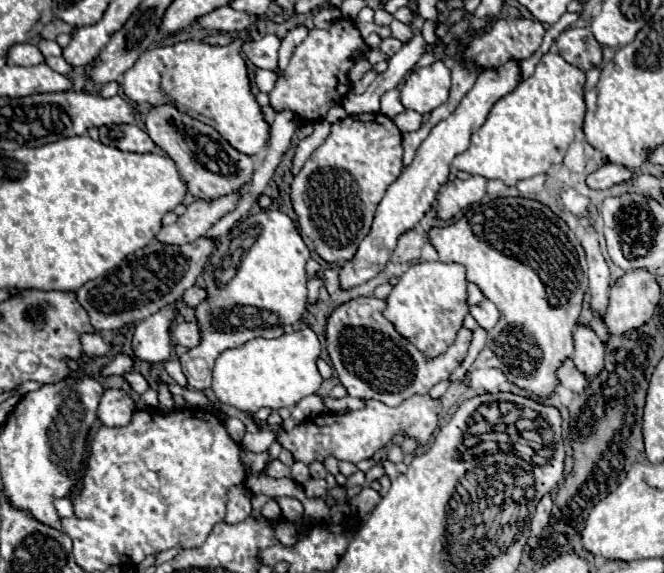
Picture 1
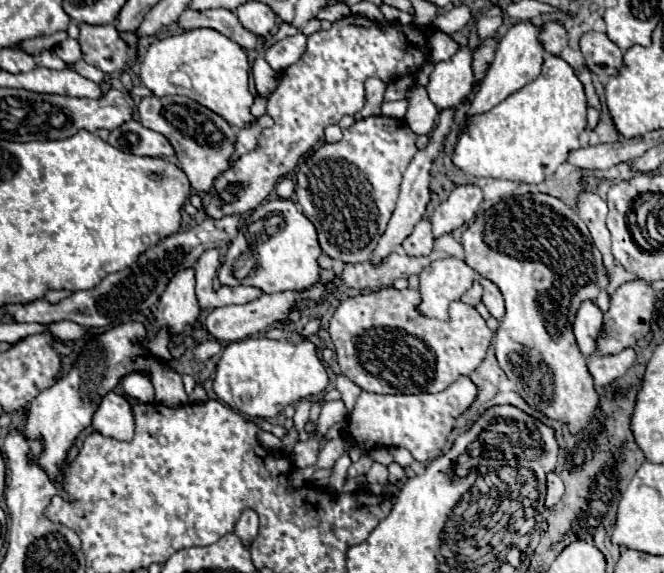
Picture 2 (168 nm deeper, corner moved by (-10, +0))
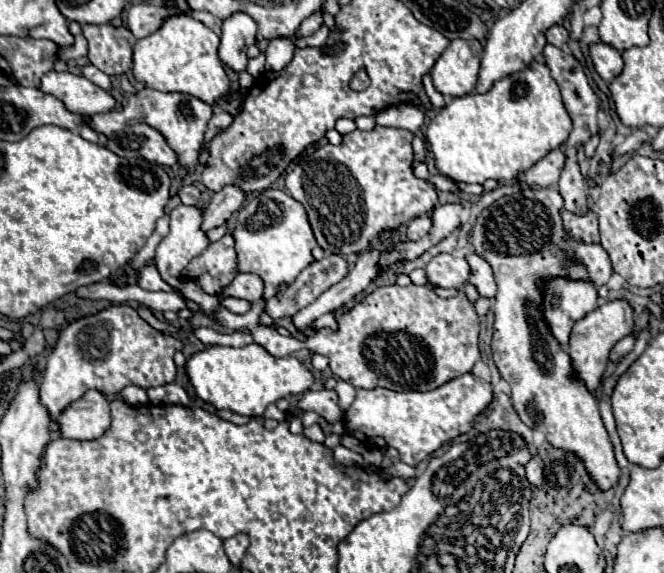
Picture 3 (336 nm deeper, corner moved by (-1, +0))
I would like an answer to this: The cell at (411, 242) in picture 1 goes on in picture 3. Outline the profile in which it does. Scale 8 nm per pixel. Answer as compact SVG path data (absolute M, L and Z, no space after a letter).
M425 215L425 217L415 217L413 221L409 221L407 225L407 239L409 241L417 241L421 239L427 231L431 229L431 219Z

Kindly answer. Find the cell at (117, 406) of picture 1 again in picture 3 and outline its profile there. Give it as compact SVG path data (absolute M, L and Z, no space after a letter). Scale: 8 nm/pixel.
M87 391L57 419L59 433L67 439L99 439L111 423L109 401L99 391Z

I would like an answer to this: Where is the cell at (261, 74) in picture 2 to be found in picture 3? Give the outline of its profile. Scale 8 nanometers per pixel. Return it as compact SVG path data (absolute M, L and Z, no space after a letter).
M237 13L223 21L219 57L237 73L247 69L247 47L257 41L257 23L251 15Z

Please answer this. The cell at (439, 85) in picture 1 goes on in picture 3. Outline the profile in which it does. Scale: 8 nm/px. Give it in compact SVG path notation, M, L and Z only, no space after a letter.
M477 39L451 41L429 73L435 89L447 99L469 95L477 83L481 53L483 47Z

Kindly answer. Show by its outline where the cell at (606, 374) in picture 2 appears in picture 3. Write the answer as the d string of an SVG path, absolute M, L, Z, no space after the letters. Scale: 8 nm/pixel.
M627 335L627 337L623 337L613 349L611 349L611 355L609 355L609 361L611 363L615 363L615 361L619 361L619 359L623 359L631 349L633 349L633 345L635 345L635 337L633 335Z

